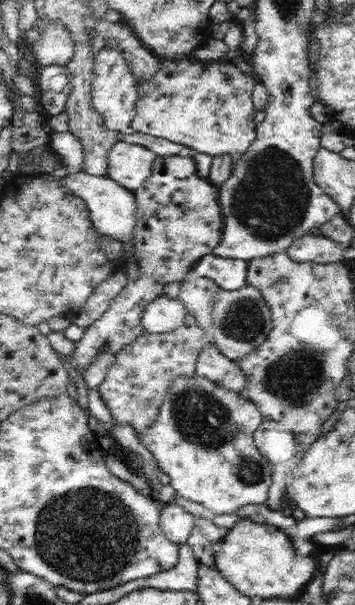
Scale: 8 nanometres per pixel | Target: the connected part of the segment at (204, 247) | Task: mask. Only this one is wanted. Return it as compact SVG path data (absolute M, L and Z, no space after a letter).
M193 155L183 158L183 156L171 156L171 157L161 157L156 156L154 162L153 172L151 176L145 180L141 187L135 190L134 192L136 202L135 202L135 227L134 227L134 236L133 241L134 243L134 254L137 255L137 265L138 270L135 276L131 277L125 288L121 290L121 292L111 301L110 307L107 309L107 312L103 313L103 316L99 320L96 320L91 326L86 328L85 334L79 339L79 342L76 342L76 350L74 355L69 358L74 366L85 367L91 362L92 356L95 356L95 352L99 350L99 346L103 344L103 342L107 342L111 345L112 350L115 353L119 352L119 349L123 348L124 345L131 344L132 340L135 340L137 336L141 332L144 331L142 324L140 323L140 315L143 310L143 306L147 304L147 302L151 302L153 298L157 298L157 296L163 296L166 288L169 286L174 286L174 284L181 284L187 276L189 276L197 264L201 262L202 258L205 255L209 255L217 250L217 247L223 242L223 235L222 232L224 231L224 216L223 216L223 209L220 205L220 196L219 196L219 188L213 184L211 181L204 179L198 175L196 161L193 158Z

